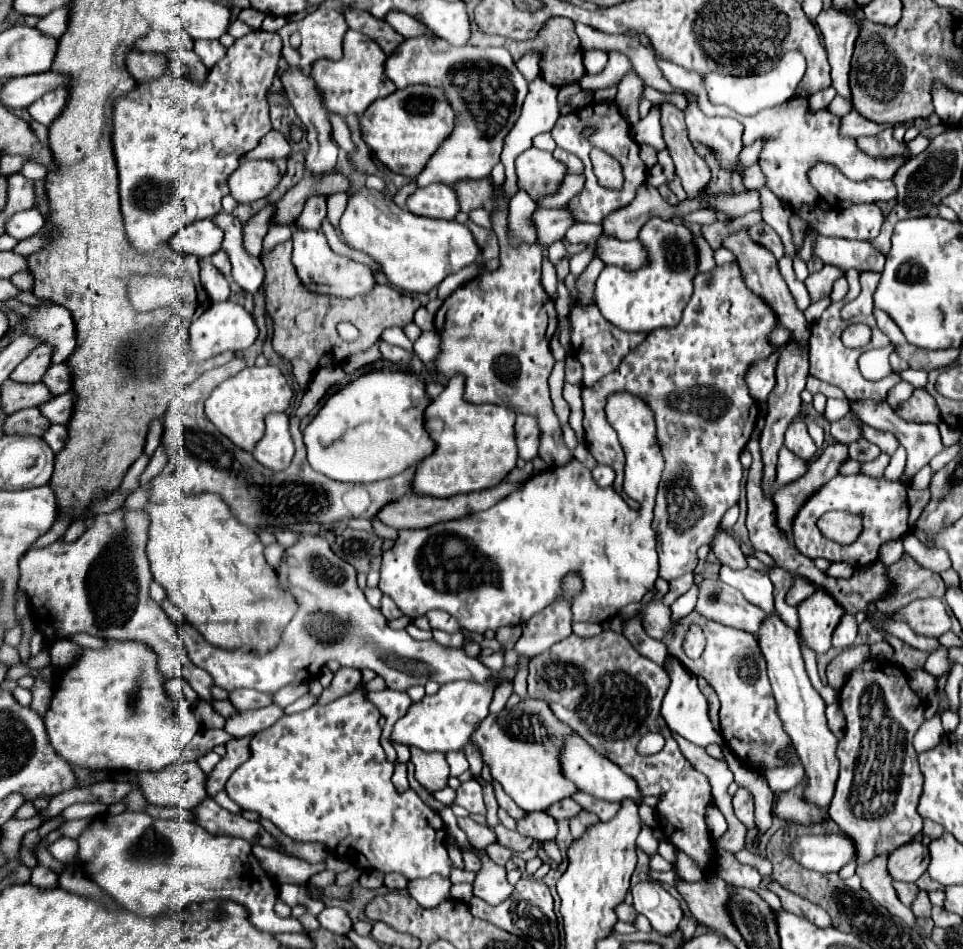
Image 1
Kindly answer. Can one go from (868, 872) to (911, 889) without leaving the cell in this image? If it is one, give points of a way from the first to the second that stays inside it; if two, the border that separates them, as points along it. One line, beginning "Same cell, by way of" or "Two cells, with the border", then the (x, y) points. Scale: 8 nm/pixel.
Two cells, with the border (893, 880), (892, 885), (896, 890), (898, 899), (900, 899), (900, 901), (904, 905), (910, 907)

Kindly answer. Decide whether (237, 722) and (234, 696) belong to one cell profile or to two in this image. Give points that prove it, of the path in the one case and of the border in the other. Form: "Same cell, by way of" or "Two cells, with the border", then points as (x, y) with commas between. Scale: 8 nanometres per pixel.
Two cells, with the border (235, 710), (256, 710), (262, 709), (262, 707), (267, 707), (268, 705), (272, 704)

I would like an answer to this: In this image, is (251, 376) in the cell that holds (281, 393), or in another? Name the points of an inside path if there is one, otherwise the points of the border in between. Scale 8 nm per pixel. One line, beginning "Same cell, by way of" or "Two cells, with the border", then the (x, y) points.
Same cell, by way of (261, 395)

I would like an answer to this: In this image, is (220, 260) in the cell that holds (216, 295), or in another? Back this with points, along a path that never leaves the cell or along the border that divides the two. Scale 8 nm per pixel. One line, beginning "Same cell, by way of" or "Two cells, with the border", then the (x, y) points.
Two cells, with the border (212, 263), (218, 268), (218, 271), (220, 271), (220, 273), (223, 273), (227, 277), (227, 280), (230, 281)

